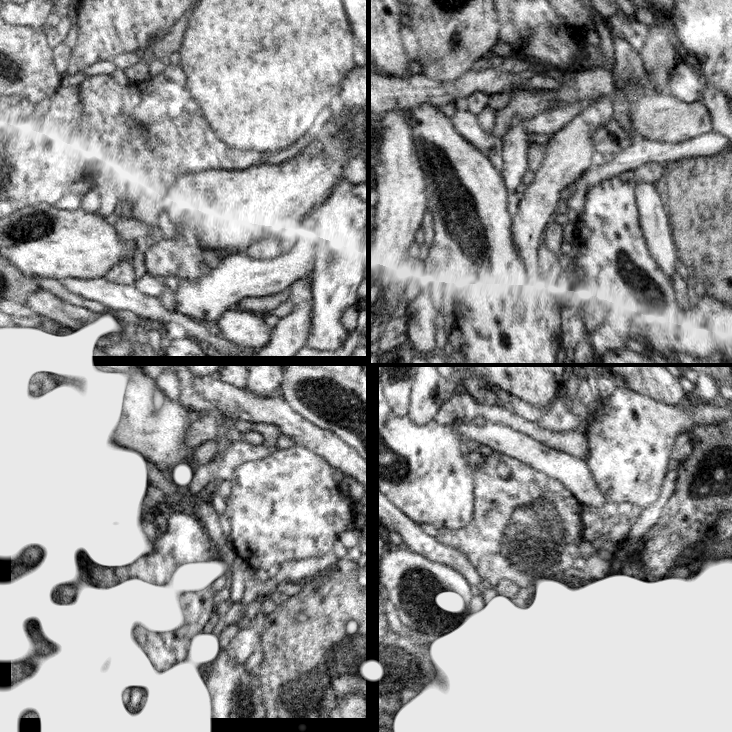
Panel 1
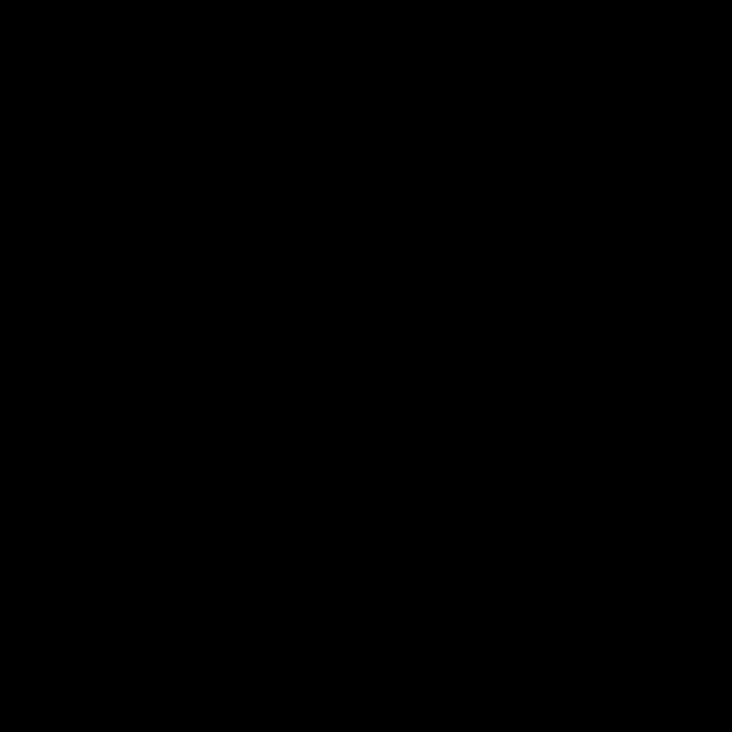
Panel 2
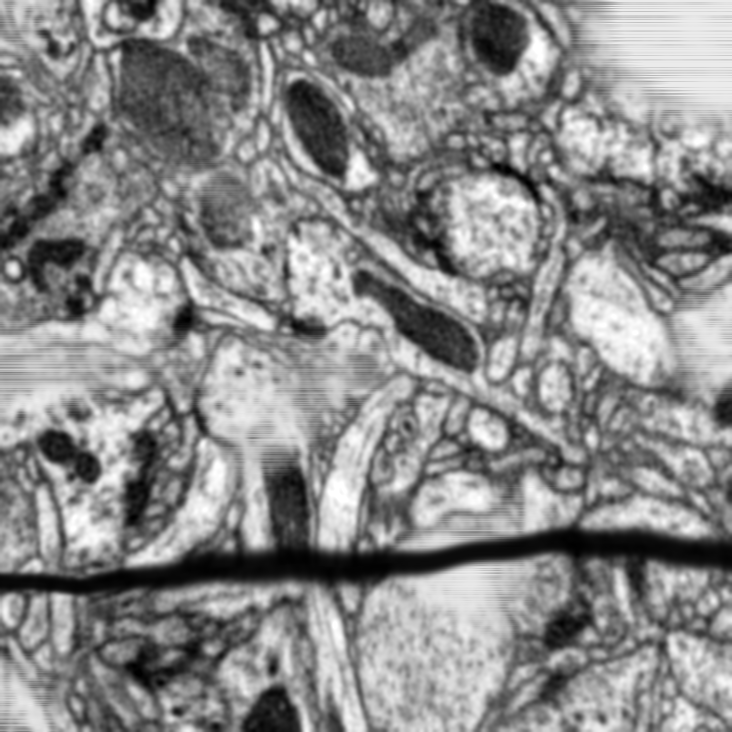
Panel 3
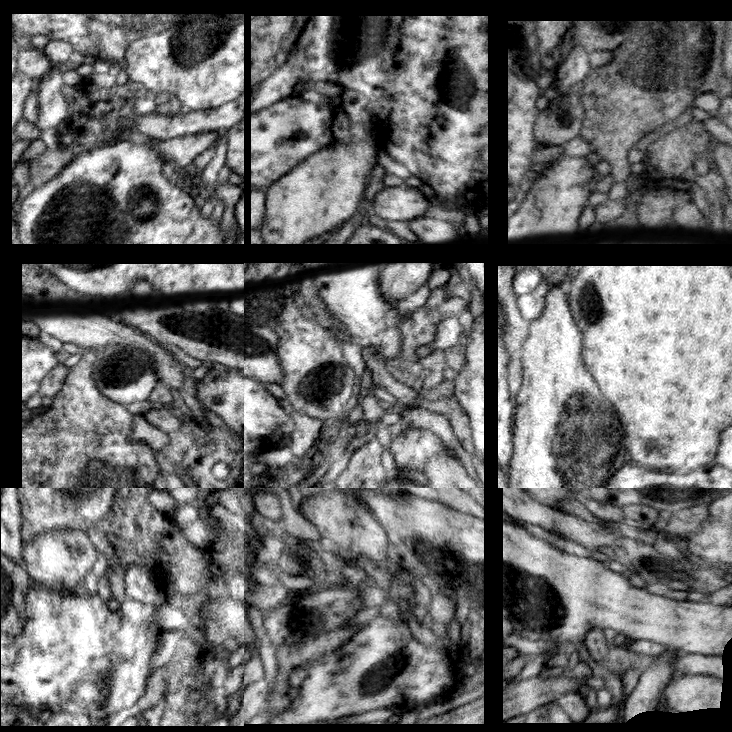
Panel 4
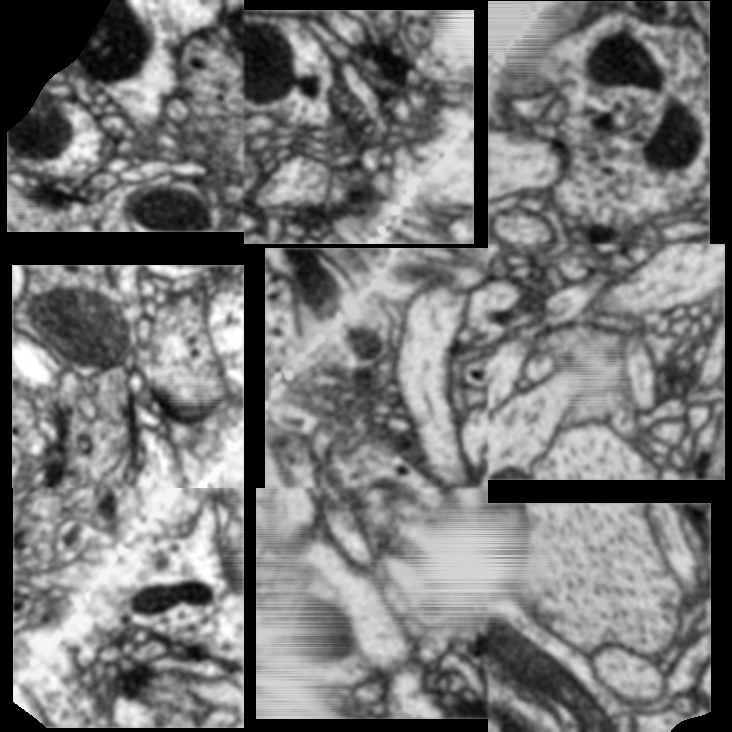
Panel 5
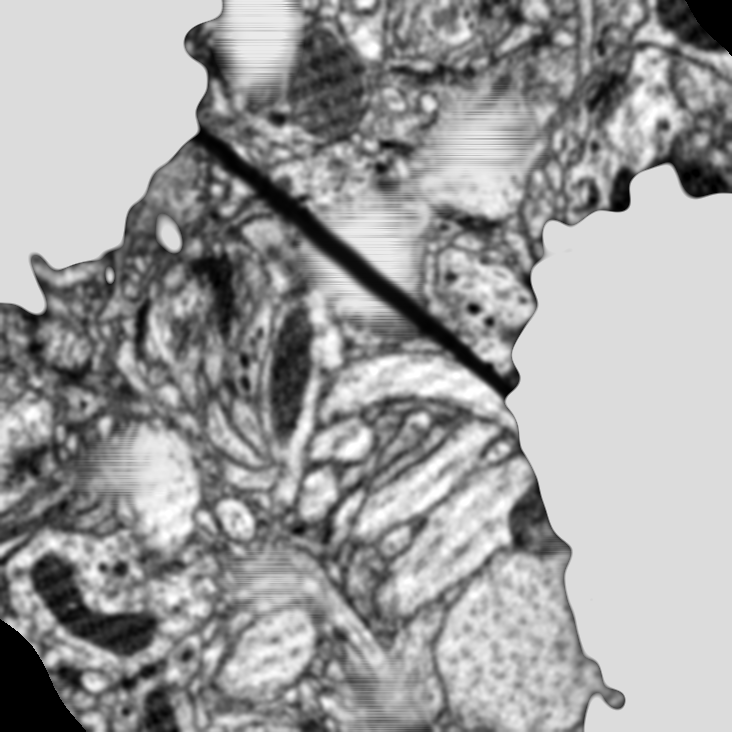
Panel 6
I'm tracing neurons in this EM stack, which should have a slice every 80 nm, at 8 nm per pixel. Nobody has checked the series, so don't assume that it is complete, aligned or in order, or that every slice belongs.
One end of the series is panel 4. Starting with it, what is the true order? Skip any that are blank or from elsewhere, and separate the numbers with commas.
4, 5, 6, 3, 1

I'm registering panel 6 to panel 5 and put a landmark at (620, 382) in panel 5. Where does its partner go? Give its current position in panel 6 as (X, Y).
(390, 644)

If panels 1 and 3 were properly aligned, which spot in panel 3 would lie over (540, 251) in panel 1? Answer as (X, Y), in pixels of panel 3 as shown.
(195, 460)

